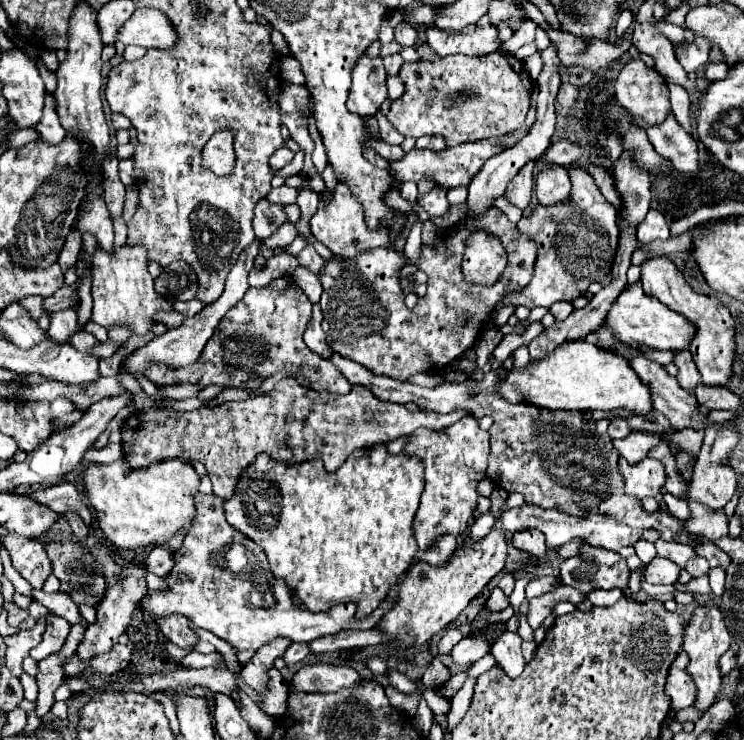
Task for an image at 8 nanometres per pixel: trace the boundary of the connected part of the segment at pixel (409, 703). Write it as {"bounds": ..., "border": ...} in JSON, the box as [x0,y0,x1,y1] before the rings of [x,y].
{"bounds":[386,685,420,717],"border":[[[392,685],[386,687],[386,695],[392,703],[392,707],[400,709],[400,711],[406,711],[410,717],[416,715],[416,707],[418,707],[418,699],[420,699],[420,693],[414,693],[414,695],[406,695],[398,689],[394,689]]]}

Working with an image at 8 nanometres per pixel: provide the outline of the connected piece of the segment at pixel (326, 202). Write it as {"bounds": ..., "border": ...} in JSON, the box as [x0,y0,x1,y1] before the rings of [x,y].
{"bounds":[310,183,390,257],"border":[[[342,183],[336,185],[336,191],[330,193],[324,189],[320,193],[320,205],[310,219],[310,227],[314,229],[314,237],[326,245],[332,253],[342,257],[356,257],[358,253],[364,253],[368,247],[386,247],[390,245],[390,233],[386,233],[386,225],[382,229],[366,229],[362,205],[358,205],[358,199],[350,193],[350,189],[342,189]]]}

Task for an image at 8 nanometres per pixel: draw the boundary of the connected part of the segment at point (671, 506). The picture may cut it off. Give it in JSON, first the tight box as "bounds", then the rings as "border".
{"bounds":[664,493,690,521],"border":[[[666,493],[666,495],[664,495],[664,503],[666,503],[666,507],[668,507],[668,513],[670,513],[670,515],[678,517],[680,521],[686,521],[686,519],[688,519],[690,509],[688,509],[688,503],[686,503],[686,501],[676,499],[674,495]]]}

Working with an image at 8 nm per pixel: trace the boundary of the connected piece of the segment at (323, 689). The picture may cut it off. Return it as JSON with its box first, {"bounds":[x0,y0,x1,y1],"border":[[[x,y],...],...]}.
{"bounds":[290,663,362,693],"border":[[[318,663],[302,667],[290,685],[306,693],[336,693],[340,689],[354,689],[360,681],[362,677],[350,665]]]}

